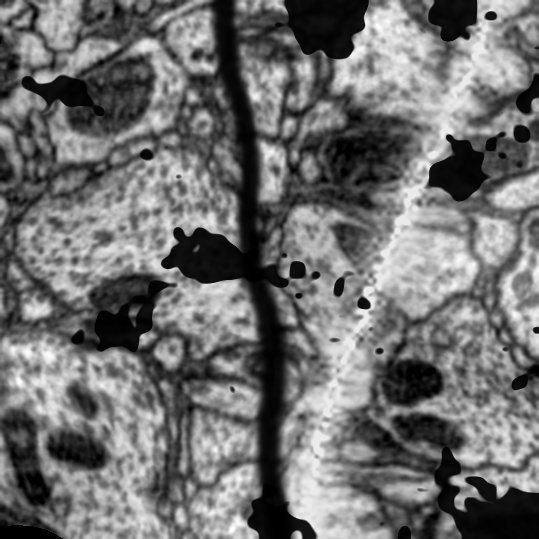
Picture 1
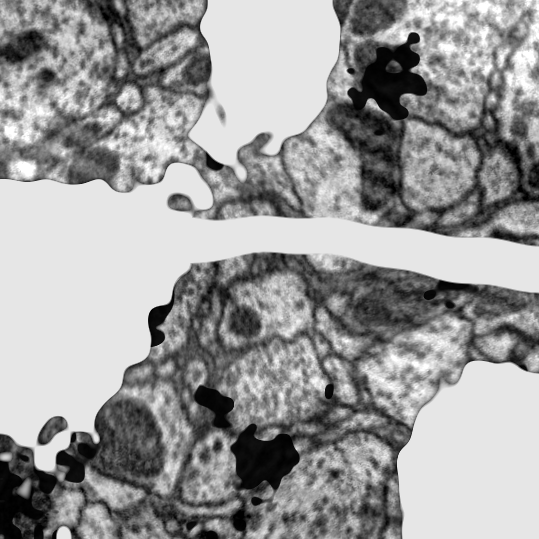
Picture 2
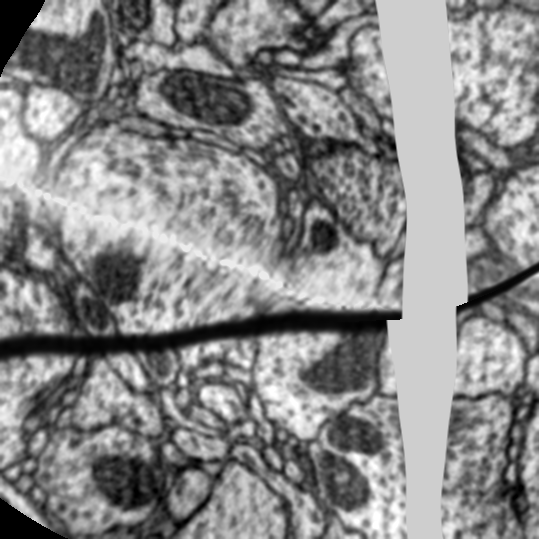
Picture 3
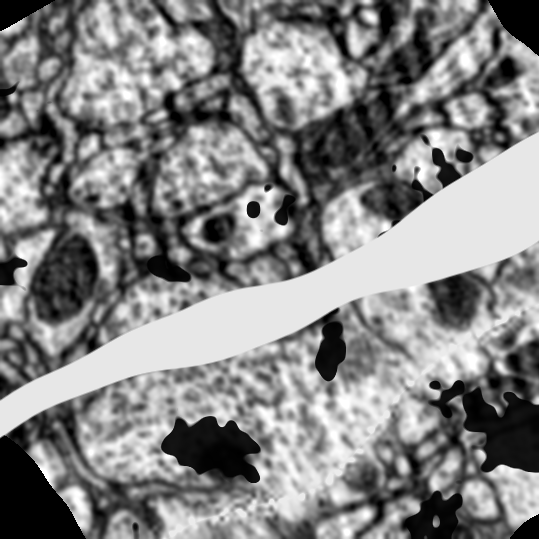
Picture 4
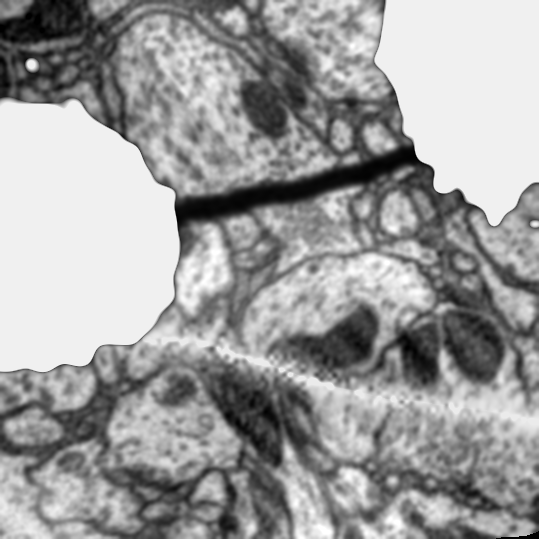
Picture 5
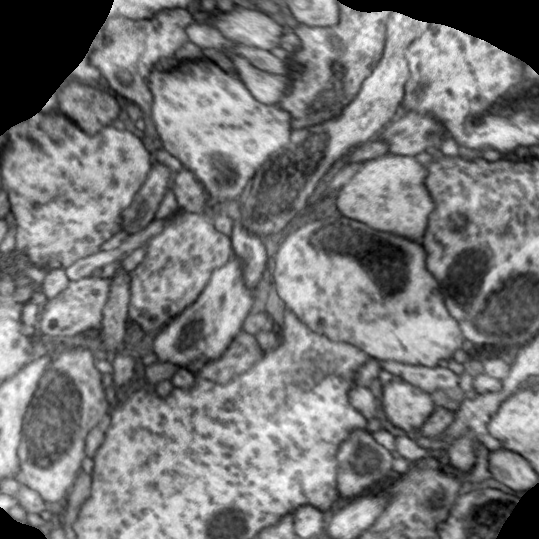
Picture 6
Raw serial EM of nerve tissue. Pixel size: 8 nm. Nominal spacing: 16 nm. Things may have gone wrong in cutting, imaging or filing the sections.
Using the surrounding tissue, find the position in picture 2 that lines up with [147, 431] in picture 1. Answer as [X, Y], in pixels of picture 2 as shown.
[94, 44]

